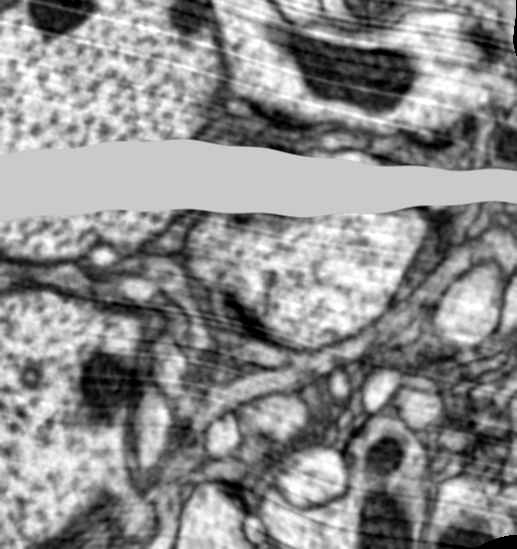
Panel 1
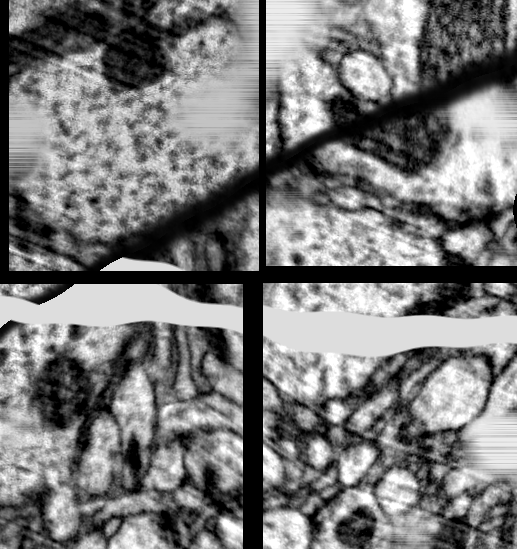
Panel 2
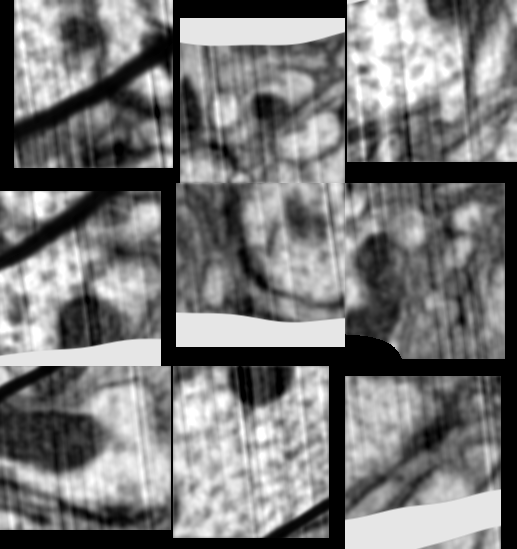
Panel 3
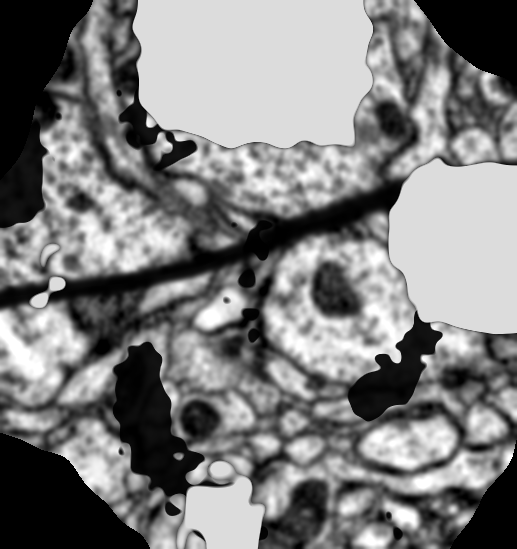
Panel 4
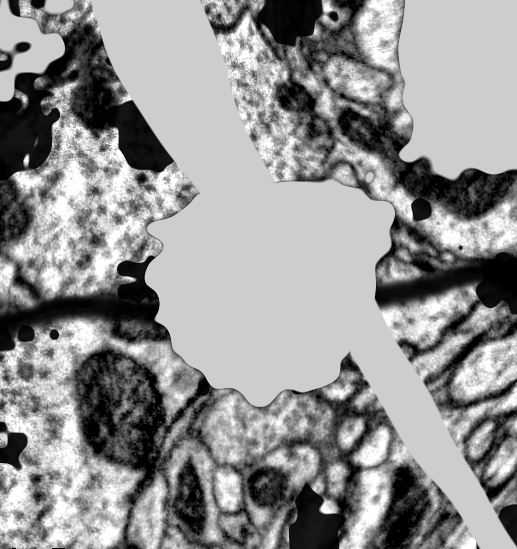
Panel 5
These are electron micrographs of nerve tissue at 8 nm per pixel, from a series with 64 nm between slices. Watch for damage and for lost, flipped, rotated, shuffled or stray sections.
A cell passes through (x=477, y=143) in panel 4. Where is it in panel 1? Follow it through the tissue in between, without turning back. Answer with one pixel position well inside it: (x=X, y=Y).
(x=300, y=4)

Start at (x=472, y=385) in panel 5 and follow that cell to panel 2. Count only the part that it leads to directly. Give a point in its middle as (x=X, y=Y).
(x=457, y=391)

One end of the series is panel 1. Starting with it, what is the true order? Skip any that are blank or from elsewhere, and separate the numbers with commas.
1, 2, 3, 4, 5

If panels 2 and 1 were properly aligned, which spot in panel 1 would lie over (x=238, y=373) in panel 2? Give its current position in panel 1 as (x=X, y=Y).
(x=276, y=345)

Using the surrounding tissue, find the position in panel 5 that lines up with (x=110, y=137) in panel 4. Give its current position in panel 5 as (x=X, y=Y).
(x=6, y=305)

